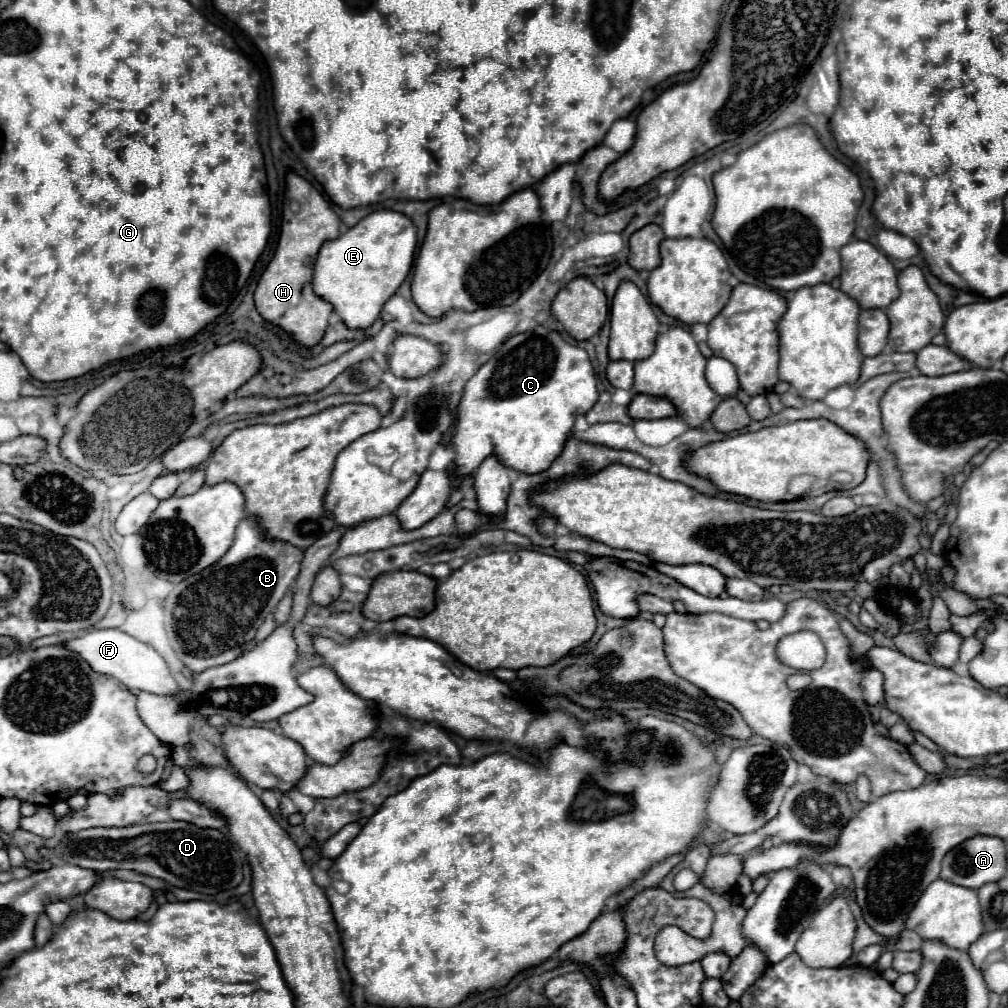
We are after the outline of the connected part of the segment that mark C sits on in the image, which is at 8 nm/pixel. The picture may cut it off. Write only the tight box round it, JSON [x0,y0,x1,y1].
[452,331,596,477]

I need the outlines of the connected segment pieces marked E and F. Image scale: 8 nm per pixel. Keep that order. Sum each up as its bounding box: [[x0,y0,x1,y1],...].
[[314,209,416,329],[66,629,180,695]]

